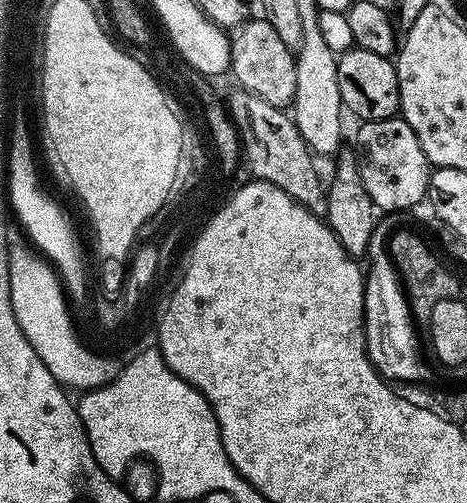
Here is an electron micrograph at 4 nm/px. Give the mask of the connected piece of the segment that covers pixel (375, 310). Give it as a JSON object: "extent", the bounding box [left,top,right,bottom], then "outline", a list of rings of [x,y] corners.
{"extent":[364,211,431,383],"outline":[[[404,211],[388,212],[378,218],[373,230],[364,276],[365,343],[369,359],[382,378],[392,382],[427,383],[431,381],[431,369],[421,357],[415,320],[388,252],[389,236],[408,224],[405,222],[409,217],[410,214]]]}

